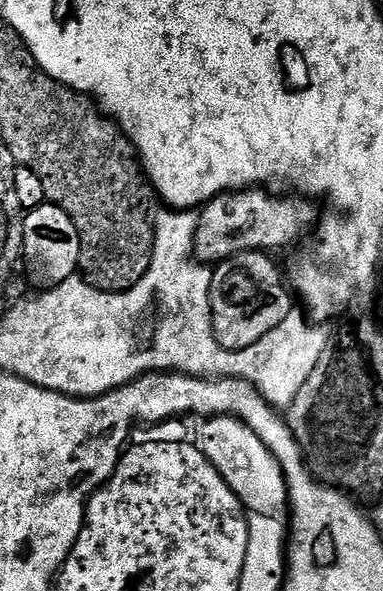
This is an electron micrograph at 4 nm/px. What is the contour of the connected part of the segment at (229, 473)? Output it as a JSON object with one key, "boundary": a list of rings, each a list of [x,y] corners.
{"boundary":[[[212,415],[204,426],[198,429],[198,444],[210,463],[220,472],[222,479],[238,495],[245,510],[260,512],[262,515],[279,518],[284,509],[289,508],[288,481],[284,478],[284,468],[270,455],[266,443],[242,424],[239,417],[231,415]]]}

